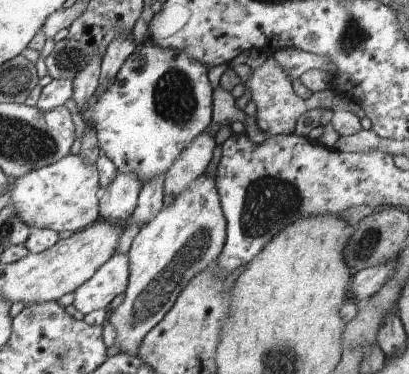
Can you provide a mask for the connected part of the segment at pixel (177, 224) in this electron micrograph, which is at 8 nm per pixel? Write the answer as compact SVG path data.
M205 171L191 181L191 185L177 193L173 203L145 223L133 239L127 252L130 274L129 285L123 293L125 299L109 318L120 353L138 355L142 339L173 309L187 283L223 251L227 224L217 191L217 172Z

